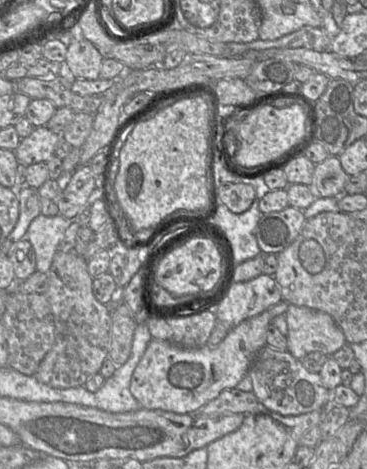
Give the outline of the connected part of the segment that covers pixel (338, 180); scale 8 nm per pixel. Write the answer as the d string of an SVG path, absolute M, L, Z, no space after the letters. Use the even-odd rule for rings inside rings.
M329 156L315 165L313 182L309 186L317 197L340 197L349 175L343 170L338 156Z

